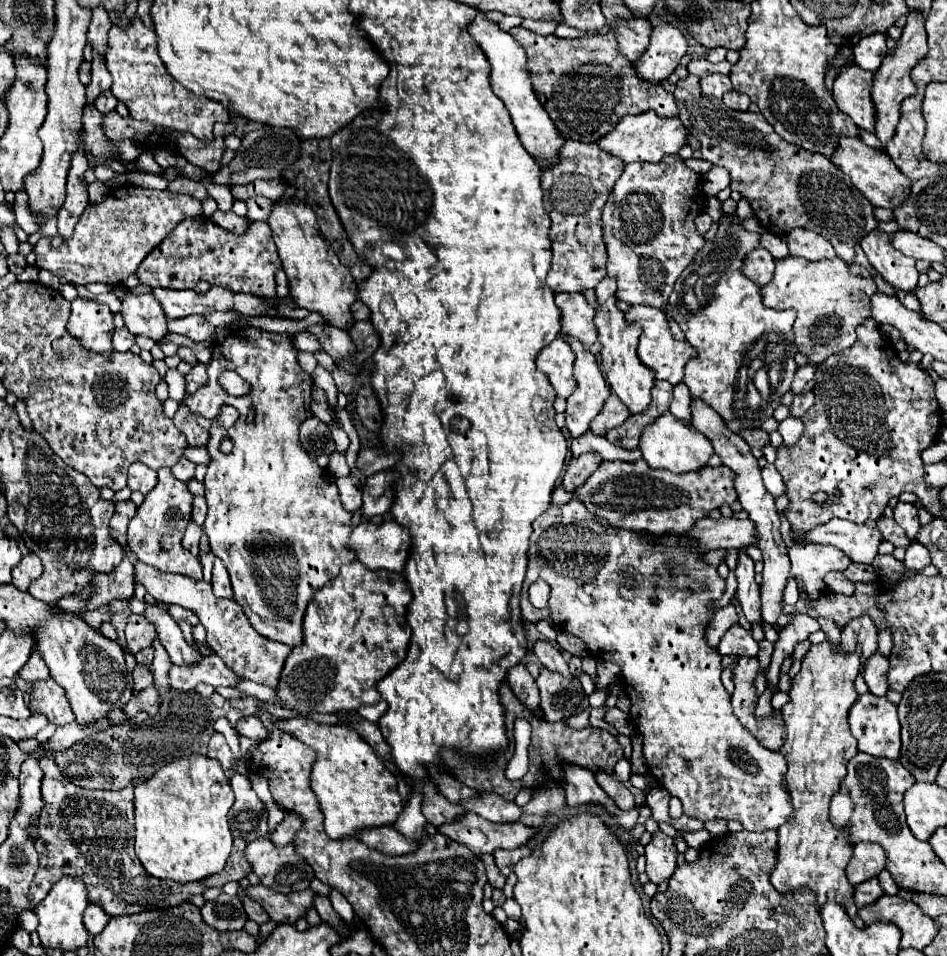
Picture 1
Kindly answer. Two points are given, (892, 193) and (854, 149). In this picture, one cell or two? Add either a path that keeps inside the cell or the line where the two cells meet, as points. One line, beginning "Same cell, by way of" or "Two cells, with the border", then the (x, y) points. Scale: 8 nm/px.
Same cell, by way of (872, 170)

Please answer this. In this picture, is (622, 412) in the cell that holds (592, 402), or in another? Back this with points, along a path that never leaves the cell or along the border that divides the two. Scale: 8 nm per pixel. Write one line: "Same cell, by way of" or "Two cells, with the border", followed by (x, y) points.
Two cells, with the border (590, 430), (590, 423), (598, 416), (598, 413), (602, 412), (603, 406), (606, 404), (607, 398), (610, 398), (611, 392)

